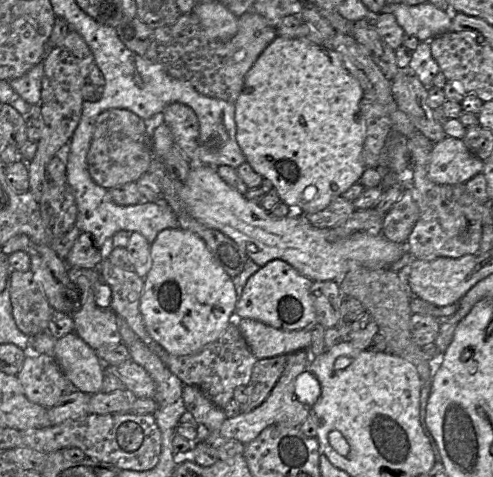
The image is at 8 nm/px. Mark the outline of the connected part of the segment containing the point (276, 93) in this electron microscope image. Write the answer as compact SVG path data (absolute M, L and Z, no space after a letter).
M276 36L247 73L242 91L234 104L237 143L244 153L246 161L254 171L272 182L281 201L292 209L297 210L298 213L308 214L322 211L334 198L341 196L353 184L359 182L367 168L362 158L366 134L366 123L360 112L360 102L362 99L363 89L360 82L347 70L338 52L322 44L315 44L307 39Z

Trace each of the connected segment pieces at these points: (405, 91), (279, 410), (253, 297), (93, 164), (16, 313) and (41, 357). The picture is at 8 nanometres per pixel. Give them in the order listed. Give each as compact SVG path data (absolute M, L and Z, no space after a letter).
M400 69L391 80L391 88L398 108L411 119L418 132L434 144L447 137L442 125L434 118L428 105L428 88L410 69Z
M299 350L288 354L285 370L266 400L251 412L241 412L233 418L227 418L218 431L209 431L207 439L203 442L213 445L217 438L225 438L235 439L246 445L253 441L268 426L299 427L311 413L312 406L302 402L296 395L296 381L302 373L307 371L310 360L311 354L309 350Z
M273 259L248 279L237 302L234 319L254 319L281 330L312 329L317 322L310 293L312 282L287 262Z
M113 108L102 112L96 119L87 153L91 178L98 185L111 189L136 182L150 169L153 160L150 124L127 109Z
M12 271L9 282L12 315L18 329L29 337L47 332L49 319L55 310L49 305L42 286L35 281L33 272Z
M26 354L16 377L26 398L46 409L63 395L62 371L52 354Z

